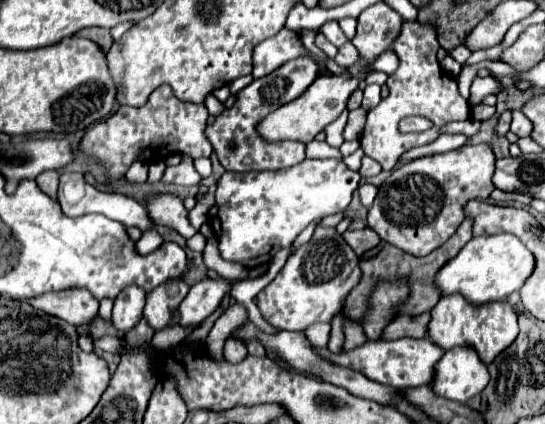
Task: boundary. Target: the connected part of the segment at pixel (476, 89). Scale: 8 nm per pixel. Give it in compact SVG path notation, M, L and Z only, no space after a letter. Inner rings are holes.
M475 77L473 85L471 85L471 97L469 97L469 105L475 107L479 105L487 95L499 95L499 83L495 83L493 77Z

